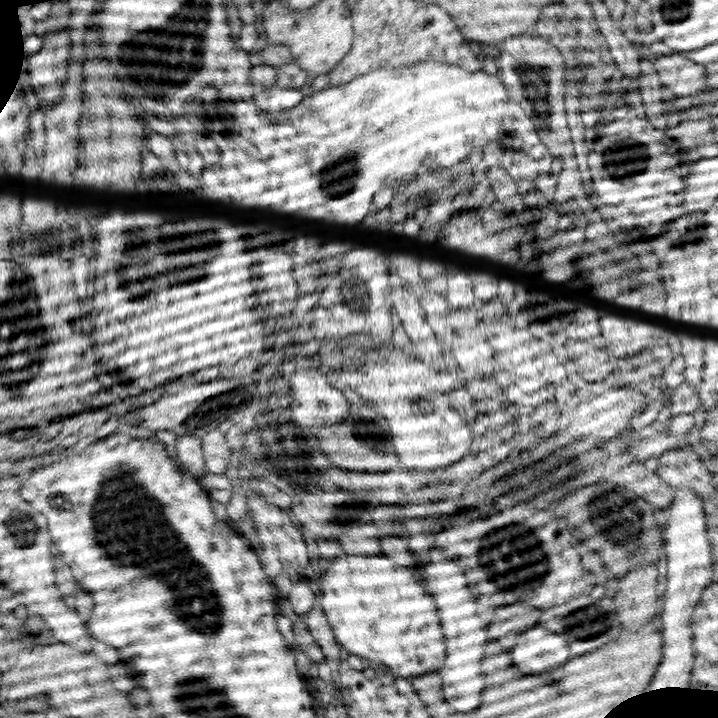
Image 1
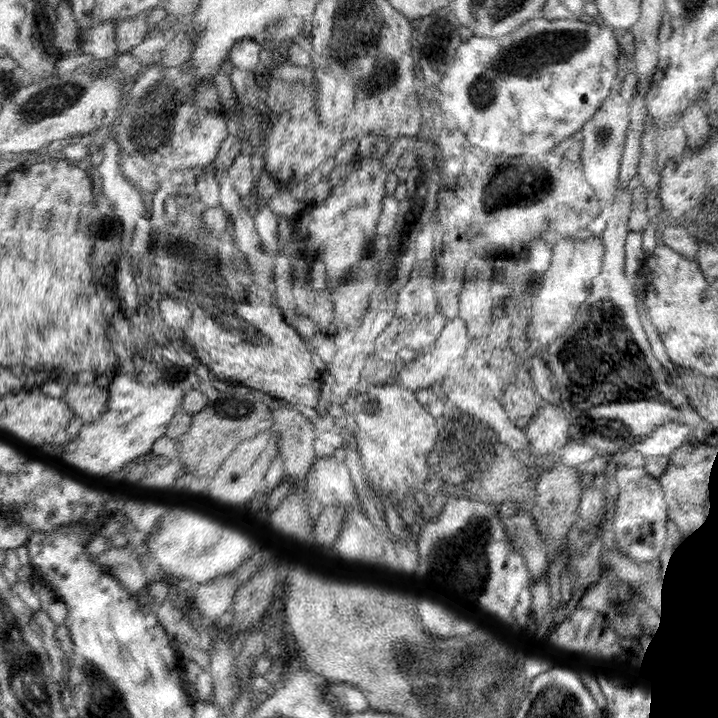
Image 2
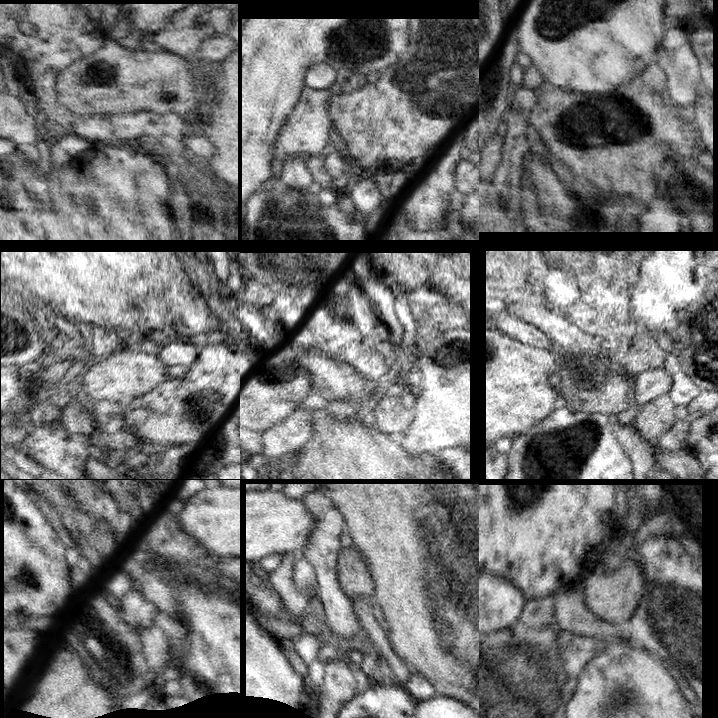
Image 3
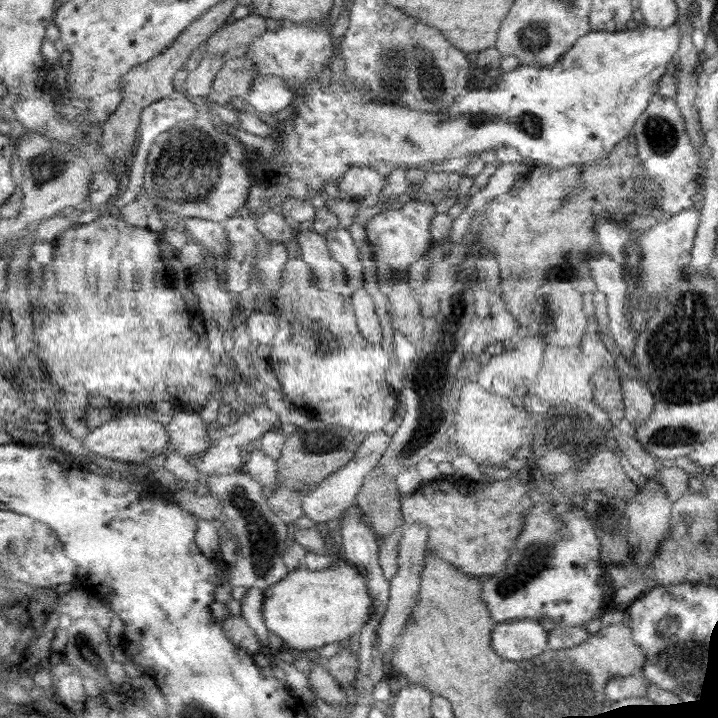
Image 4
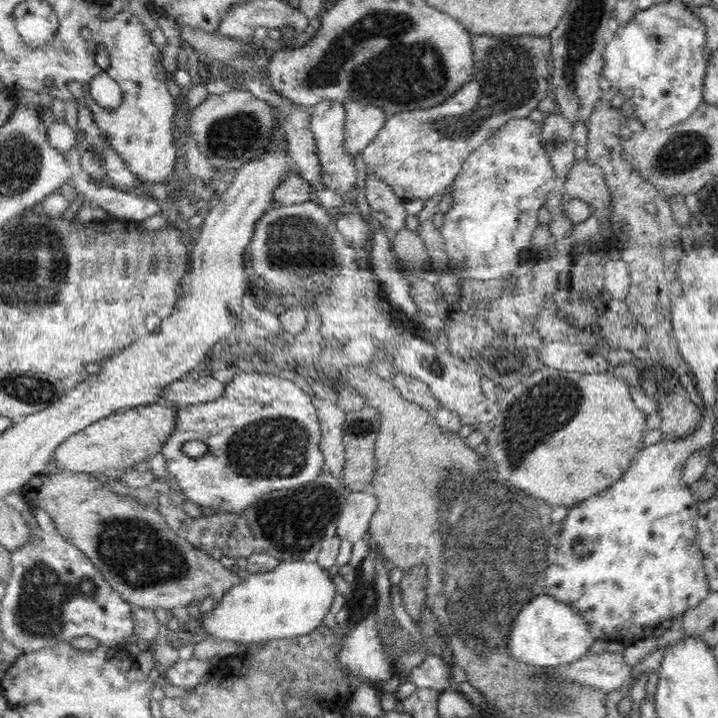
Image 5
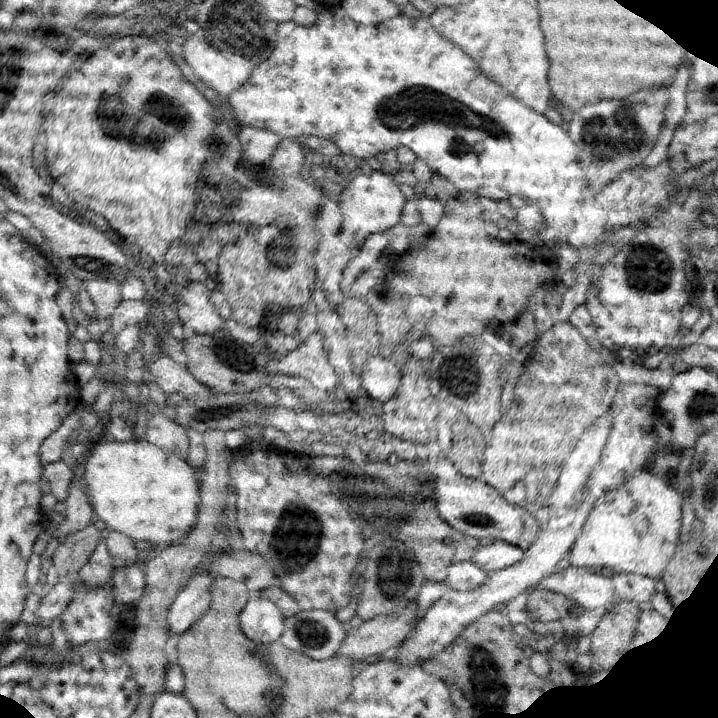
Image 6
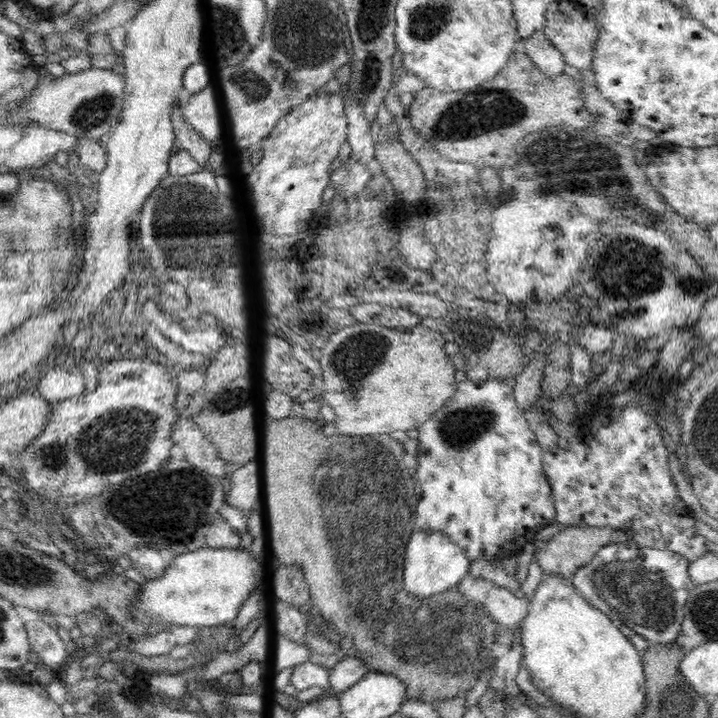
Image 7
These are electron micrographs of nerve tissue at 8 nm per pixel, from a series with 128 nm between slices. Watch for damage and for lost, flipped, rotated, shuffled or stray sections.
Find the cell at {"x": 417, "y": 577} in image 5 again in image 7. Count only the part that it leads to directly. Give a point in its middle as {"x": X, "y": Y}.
{"x": 290, "y": 581}

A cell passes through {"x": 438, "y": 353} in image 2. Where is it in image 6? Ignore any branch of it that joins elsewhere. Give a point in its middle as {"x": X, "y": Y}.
{"x": 383, "y": 379}

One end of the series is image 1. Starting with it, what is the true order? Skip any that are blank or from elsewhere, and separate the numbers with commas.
1, 6, 4, 2, 3, 7, 5

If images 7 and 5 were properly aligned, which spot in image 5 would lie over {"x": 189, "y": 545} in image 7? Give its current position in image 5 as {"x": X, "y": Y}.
{"x": 302, "y": 554}

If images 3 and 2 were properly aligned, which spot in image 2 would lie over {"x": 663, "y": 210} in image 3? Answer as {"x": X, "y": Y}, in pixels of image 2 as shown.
{"x": 561, "y": 268}

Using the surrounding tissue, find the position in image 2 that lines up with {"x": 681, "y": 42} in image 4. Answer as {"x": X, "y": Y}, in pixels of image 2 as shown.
{"x": 643, "y": 45}

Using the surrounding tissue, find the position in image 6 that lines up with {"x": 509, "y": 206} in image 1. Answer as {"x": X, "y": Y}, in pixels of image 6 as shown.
{"x": 511, "y": 244}

